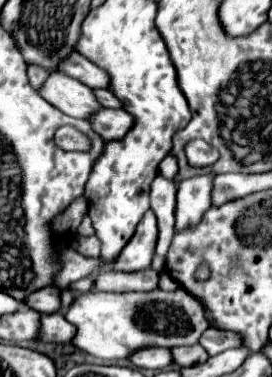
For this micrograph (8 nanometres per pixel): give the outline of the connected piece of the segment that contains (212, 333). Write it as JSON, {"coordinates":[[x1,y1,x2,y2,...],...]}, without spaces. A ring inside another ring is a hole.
{"coordinates":[[208,328,208,330,202,334,200,344,206,348,206,352,208,352,210,356,214,356,214,354,220,354,220,352,224,352,224,350,242,346,242,336,240,336,240,334,234,334,234,332,230,332,230,330]]}

